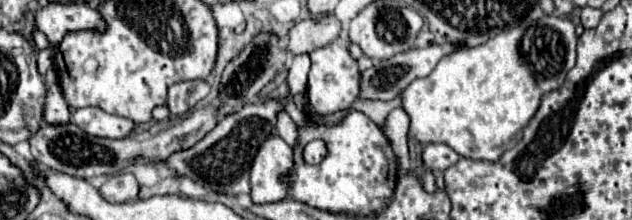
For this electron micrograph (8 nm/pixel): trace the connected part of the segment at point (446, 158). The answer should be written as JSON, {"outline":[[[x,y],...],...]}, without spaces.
{"outline":[[[426,145],[424,161],[428,161],[428,171],[446,171],[458,159],[458,153],[454,153],[448,145]]]}

